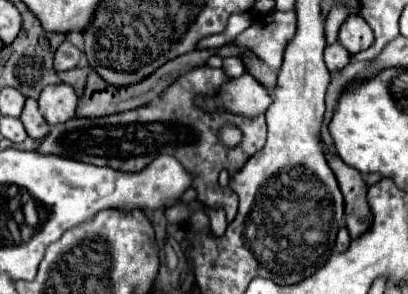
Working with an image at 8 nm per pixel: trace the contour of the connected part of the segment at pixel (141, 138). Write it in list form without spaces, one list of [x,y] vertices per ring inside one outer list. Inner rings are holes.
[[[192,69],[178,77],[160,97],[160,101],[152,103],[150,107],[138,107],[124,113],[92,119],[72,117],[64,123],[52,125],[50,133],[40,139],[36,151],[42,155],[58,155],[92,165],[108,165],[120,171],[138,171],[140,167],[144,167],[144,163],[150,163],[158,155],[172,155],[182,163],[182,167],[186,167],[186,171],[192,171],[192,175],[196,177],[194,189],[198,191],[198,201],[202,201],[210,209],[224,209],[226,221],[230,223],[236,217],[238,199],[230,189],[222,191],[218,187],[218,173],[228,167],[230,175],[234,175],[252,153],[260,151],[260,147],[266,143],[266,123],[264,115],[258,115],[254,119],[242,119],[242,115],[232,115],[226,111],[204,113],[202,109],[196,109],[194,97],[216,93],[224,81],[226,75],[222,73],[222,69]],[[224,123],[234,123],[244,133],[240,145],[226,147],[220,141],[220,129]]]

